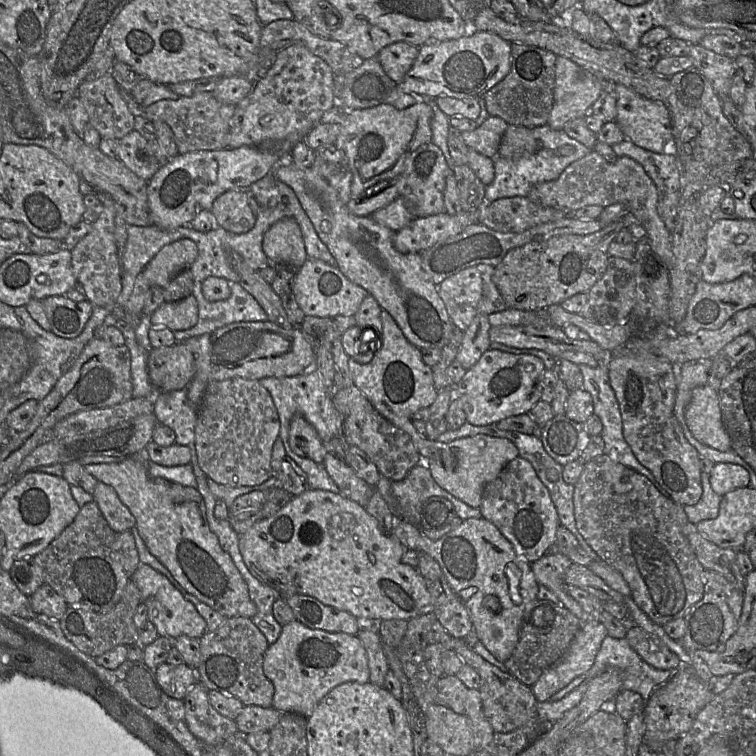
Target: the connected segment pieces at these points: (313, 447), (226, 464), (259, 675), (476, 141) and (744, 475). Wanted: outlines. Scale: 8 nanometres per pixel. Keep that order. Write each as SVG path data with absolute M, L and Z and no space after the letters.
M302 416L292 417L289 425L289 444L295 454L322 463L325 448L315 428Z
M231 378L209 382L198 408L195 450L201 470L214 482L230 487L255 486L275 475L271 468L274 442L279 437L280 419L269 391L258 380Z
M245 617L226 618L213 632L199 638L200 664L196 669L197 682L208 690L234 696L244 706L269 708L273 705L274 685L263 671L264 655L269 646L264 634Z
M488 117L481 125L472 131L461 132L469 149L494 159L498 156L498 150L502 136L508 124L499 117Z
M715 463L710 473L712 489L719 496L724 496L738 488L750 486L748 471L738 464Z

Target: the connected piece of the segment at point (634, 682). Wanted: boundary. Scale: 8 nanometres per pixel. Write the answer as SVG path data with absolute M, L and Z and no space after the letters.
M607 634L593 666L587 672L587 680L597 677L611 666L624 671L621 690L637 692L645 702L678 671L678 669L659 670L652 667L638 655L625 638L617 639Z

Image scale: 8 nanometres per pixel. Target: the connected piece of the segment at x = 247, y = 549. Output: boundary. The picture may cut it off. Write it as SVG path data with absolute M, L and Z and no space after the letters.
M307 488L275 514L258 520L240 535L239 549L251 574L262 584L276 590L280 598L308 595L325 605L346 611L365 623L409 620L431 608L426 579L417 567L402 560L406 548L396 537L382 532L378 521L363 506L340 493Z

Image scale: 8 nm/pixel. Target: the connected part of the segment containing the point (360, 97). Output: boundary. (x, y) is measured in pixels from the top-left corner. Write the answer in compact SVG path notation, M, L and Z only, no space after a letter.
M377 57L365 59L362 65L353 71L335 76L335 98L339 105L350 110L371 108L380 104L389 104L403 110L418 102L417 97L397 87L397 83L384 72Z

